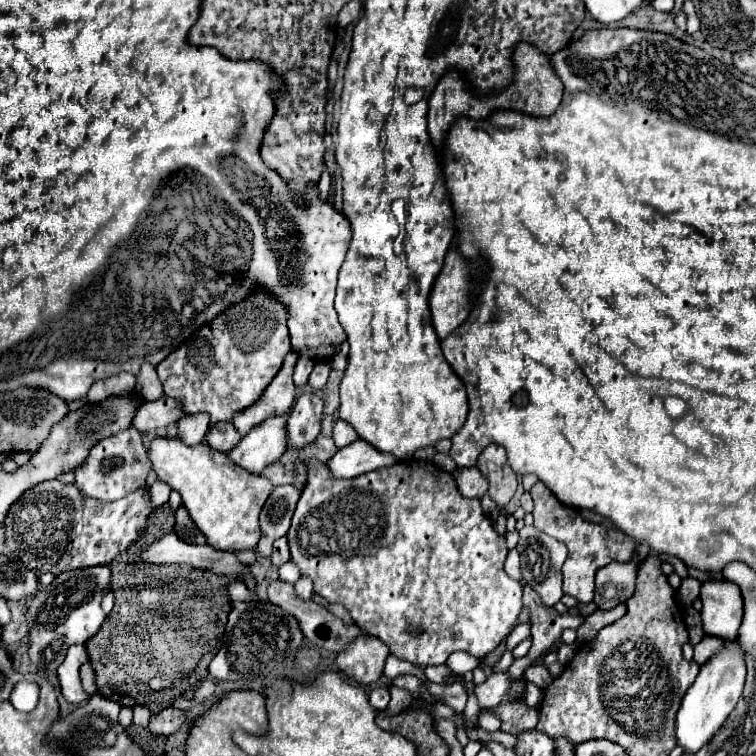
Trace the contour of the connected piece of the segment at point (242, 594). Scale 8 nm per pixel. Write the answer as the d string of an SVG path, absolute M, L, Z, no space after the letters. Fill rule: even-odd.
M241 580L233 582L233 584L227 588L227 592L229 592L231 600L243 600L243 602L253 602L253 600L259 600L257 592L249 590L249 588L247 588L247 584L245 584L245 582L241 582Z

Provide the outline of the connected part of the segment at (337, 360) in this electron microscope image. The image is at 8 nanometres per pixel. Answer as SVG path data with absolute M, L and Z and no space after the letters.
M341 344L337 348L337 352L335 352L335 358L331 362L331 368L337 368L337 370L343 372L345 366L347 366L347 344Z

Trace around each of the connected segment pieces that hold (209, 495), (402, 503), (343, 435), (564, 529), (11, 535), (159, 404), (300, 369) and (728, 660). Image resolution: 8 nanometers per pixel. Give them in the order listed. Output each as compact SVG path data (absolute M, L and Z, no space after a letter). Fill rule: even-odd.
M155 436L149 442L147 456L159 480L181 492L183 506L189 510L197 528L217 550L241 552L253 550L259 542L259 514L273 492L269 478L251 474L229 460L227 454L207 446L187 446L179 436Z
M311 458L307 462L307 486L303 488L303 494L301 494L301 500L293 514L293 522L291 522L287 538L289 538L291 558L297 562L301 574L309 576L313 580L315 592L321 594L327 602L341 602L349 610L353 622L357 622L359 626L365 626L365 630L369 630L371 636L381 638L391 648L393 656L407 660L415 666L445 664L449 654L453 654L457 650L467 650L473 656L483 658L485 654L495 650L511 634L511 630L519 624L519 614L523 608L523 600L521 600L523 588L519 582L509 578L507 572L503 570L503 562L507 558L505 538L493 530L493 522L481 510L481 502L477 498L463 498L457 490L457 484L453 482L453 476L435 464L421 464L417 460L405 460L405 462L385 468L385 470L375 470L375 472L361 474L351 480L343 480L343 478L335 478L329 472L325 462ZM417 622L421 622L421 626L425 626L425 634L421 634L421 638L409 638L409 634L405 634L405 626L411 626Z
M337 420L337 424L333 426L333 440L335 440L337 448L343 448L343 446L351 444L353 440L357 440L357 432L349 422Z
M537 482L529 490L529 494L533 496L533 502L535 502L533 518L535 518L537 530L557 538L559 542L563 542L569 548L569 556L563 566L563 592L577 598L579 602L591 602L593 590L595 590L597 570L609 562L633 560L635 550L637 550L637 542L617 528L607 528L603 524L593 524L593 522L583 520L575 508L561 504L543 482Z
M55 478L31 486L13 502L3 522L5 542L39 576L45 572L59 576L75 568L105 566L139 540L155 508L147 484L117 502L101 502L85 496L77 484L63 484Z
M161 396L155 402L143 402L143 406L135 414L133 426L141 432L157 432L163 426L167 428L169 424L177 422L183 414L185 412L183 412L179 400L169 398L169 396Z
M301 356L299 360L297 360L297 364L295 364L295 374L293 374L293 380L295 380L295 386L305 386L307 384L307 378L309 378L309 374L311 374L311 370L313 370L313 360L311 358L305 358L305 356Z
M725 640L723 648L711 656L703 666L695 682L689 686L681 708L677 712L677 744L687 748L687 752L697 752L701 746L709 742L709 738L721 728L725 718L731 714L735 708L743 684L745 684L745 652L739 640Z

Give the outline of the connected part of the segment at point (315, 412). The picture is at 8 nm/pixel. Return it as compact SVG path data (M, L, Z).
M303 392L295 400L295 408L287 420L287 434L289 434L289 450L303 448L305 444L313 442L321 430L321 416L323 416L323 400L313 392Z

